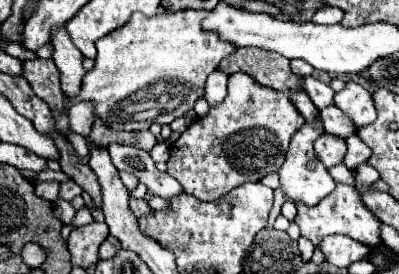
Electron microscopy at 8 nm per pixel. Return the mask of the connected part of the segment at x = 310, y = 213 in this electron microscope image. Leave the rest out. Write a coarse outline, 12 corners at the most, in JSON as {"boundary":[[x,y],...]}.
{"boundary":[[347,183],[313,207],[297,203],[295,223],[313,243],[349,235],[375,249],[381,225]]}

